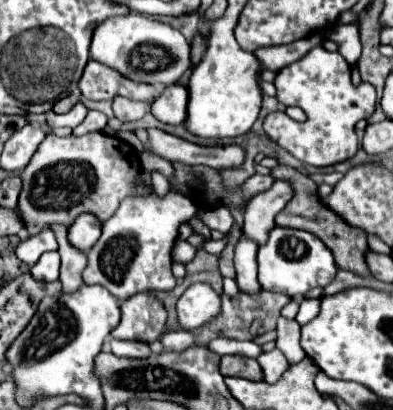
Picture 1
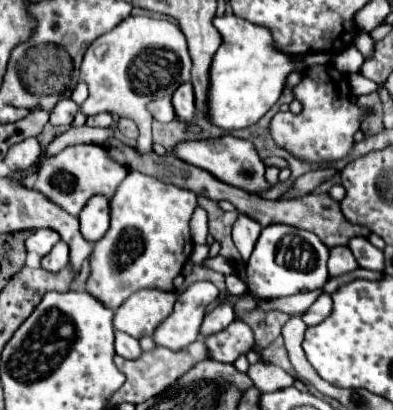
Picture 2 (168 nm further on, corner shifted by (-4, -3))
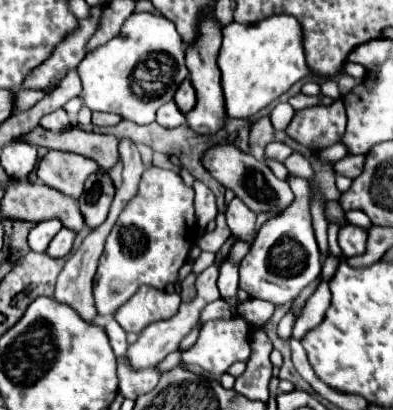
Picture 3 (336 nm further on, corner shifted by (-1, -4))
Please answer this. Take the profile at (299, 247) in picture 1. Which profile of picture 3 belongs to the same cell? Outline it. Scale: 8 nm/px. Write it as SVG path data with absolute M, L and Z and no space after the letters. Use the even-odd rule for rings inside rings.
M289 174L287 182L295 194L291 208L287 208L283 216L275 216L261 226L249 254L241 260L239 268L241 274L239 288L245 290L251 298L267 300L273 302L275 306L293 302L299 296L299 292L321 272L321 252L315 242L311 214L309 214L309 202L311 202L309 182L295 174Z

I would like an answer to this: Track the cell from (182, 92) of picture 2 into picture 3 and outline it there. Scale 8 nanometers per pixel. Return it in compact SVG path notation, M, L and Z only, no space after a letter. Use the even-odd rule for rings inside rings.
M183 80L175 92L175 104L181 112L189 112L195 106L195 88L191 80Z

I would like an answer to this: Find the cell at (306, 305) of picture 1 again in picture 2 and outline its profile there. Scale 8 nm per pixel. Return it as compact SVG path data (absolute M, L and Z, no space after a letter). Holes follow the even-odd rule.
M322 293L322 295L314 301L314 305L302 315L302 321L304 321L306 325L318 325L318 323L322 323L322 321L330 315L330 311L332 311L332 299L330 299L330 295Z

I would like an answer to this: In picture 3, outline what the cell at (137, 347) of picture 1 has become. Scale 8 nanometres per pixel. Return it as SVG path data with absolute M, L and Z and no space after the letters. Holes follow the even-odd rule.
M109 320L103 330L107 330L107 338L109 338L109 344L111 344L115 356L117 358L125 356L125 352L127 352L127 336L125 336L125 330L115 320Z

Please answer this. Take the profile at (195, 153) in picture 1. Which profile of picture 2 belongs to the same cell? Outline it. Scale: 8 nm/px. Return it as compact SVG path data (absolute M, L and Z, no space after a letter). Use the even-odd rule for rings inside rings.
M224 135L218 139L206 139L206 141L178 141L174 145L174 155L178 159L184 159L186 163L206 169L208 173L212 173L216 179L240 187L244 191L250 193L262 193L264 189L270 189L270 183L266 183L265 170L266 167L262 163L262 159L258 157L254 145L246 139L238 139L232 135Z

